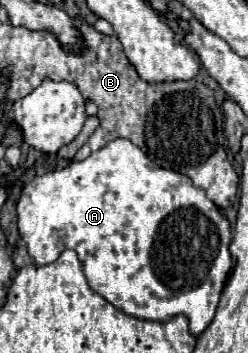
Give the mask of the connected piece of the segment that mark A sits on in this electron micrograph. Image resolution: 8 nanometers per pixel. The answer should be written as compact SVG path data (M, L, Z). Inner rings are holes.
M114 139L84 161L72 161L68 167L40 175L26 185L18 201L18 231L34 263L48 265L58 259L60 251L72 249L84 265L88 285L116 309L150 321L168 321L174 315L184 315L190 323L190 333L196 337L212 323L222 287L232 269L228 251L232 241L230 221L206 197L204 189L192 185L188 175L154 165L128 139Z

